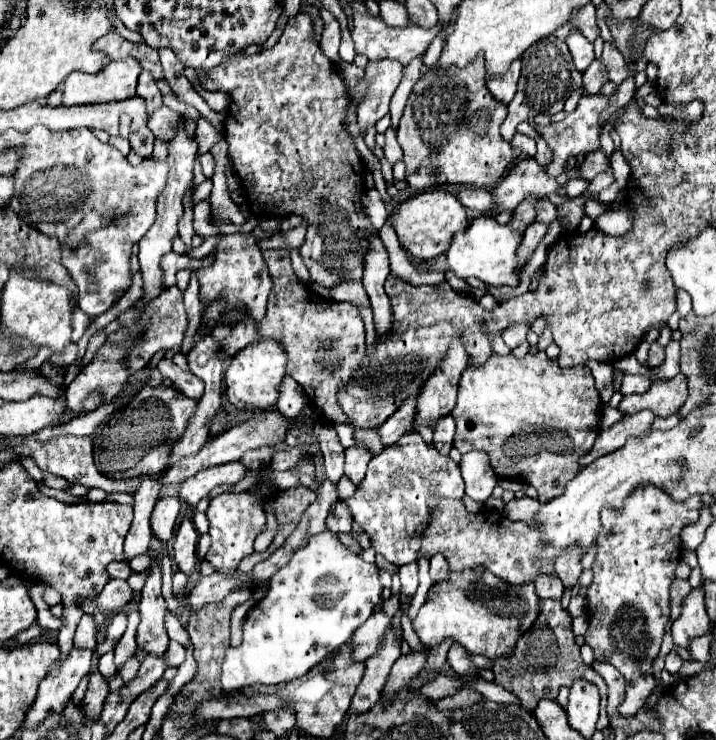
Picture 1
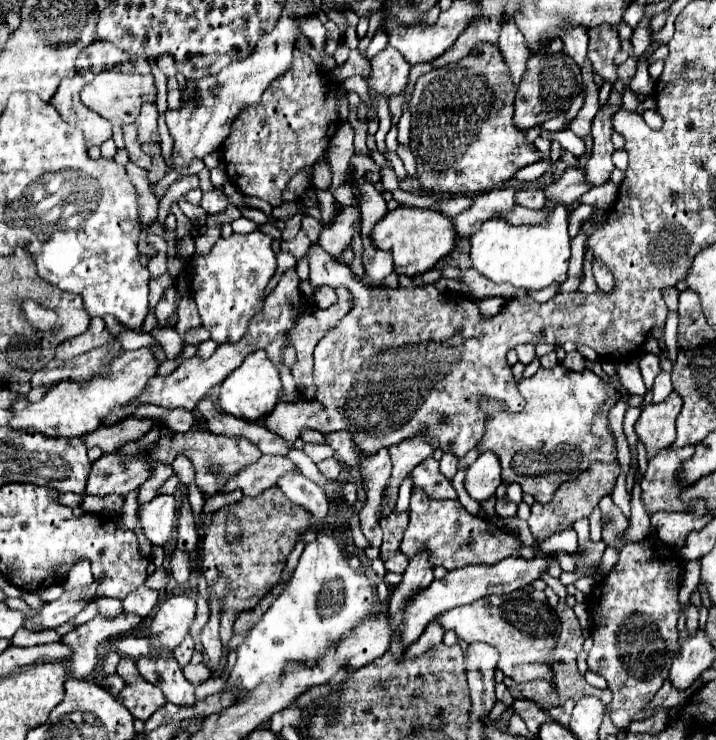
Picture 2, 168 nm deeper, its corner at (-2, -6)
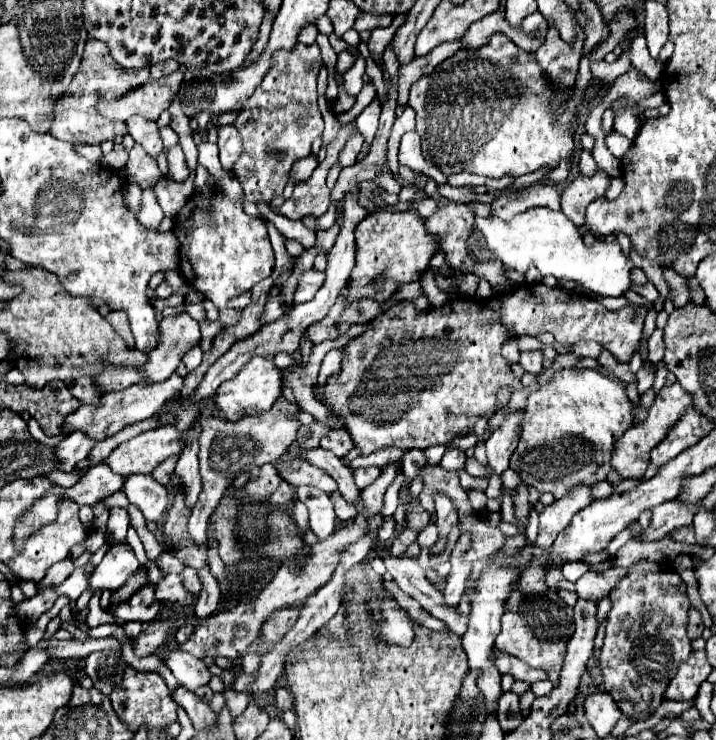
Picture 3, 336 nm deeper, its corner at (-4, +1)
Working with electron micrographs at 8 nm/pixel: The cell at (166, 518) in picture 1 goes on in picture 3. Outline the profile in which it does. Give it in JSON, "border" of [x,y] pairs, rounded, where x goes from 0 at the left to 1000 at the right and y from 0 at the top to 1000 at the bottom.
{"border":[[[182,642],[170,658],[179,677],[190,682],[207,707],[226,707],[235,688],[235,661],[212,647],[212,642]]]}

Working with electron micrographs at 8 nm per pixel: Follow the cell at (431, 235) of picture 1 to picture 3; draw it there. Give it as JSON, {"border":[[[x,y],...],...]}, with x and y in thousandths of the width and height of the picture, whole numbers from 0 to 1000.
{"border":[[[531,282],[517,288],[497,307],[497,361],[486,380],[486,407],[517,401],[536,407],[553,396],[559,382],[581,380],[598,364],[603,345],[612,339],[615,323],[595,312],[595,299],[578,285]]]}

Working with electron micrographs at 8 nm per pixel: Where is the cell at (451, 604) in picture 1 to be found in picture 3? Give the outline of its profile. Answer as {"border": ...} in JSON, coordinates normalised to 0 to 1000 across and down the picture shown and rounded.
{"border":[[[765,796],[751,804],[732,804],[715,799],[704,818],[701,831],[701,853],[693,864],[693,874],[715,888],[723,888],[735,899],[746,904],[757,904],[765,909],[765,918],[779,926],[782,904],[791,885],[791,866],[802,855],[799,820],[793,820],[777,796]]]}

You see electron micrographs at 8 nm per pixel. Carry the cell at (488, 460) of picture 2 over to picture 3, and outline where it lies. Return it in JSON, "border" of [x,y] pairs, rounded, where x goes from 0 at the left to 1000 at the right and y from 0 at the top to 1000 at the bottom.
{"border":[[[729,558],[712,561],[679,596],[679,615],[682,615],[682,628],[693,642],[701,642],[701,636],[709,634],[709,620],[715,609],[723,601],[723,569]]]}

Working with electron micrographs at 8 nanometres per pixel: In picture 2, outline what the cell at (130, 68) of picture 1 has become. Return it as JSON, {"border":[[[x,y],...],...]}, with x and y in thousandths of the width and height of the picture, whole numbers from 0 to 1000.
{"border":[[[142,97],[128,108],[128,114],[117,116],[112,132],[115,132],[120,146],[131,149],[134,154],[148,159],[151,165],[162,168],[156,169],[156,188],[165,201],[172,201],[175,192],[170,170],[190,165],[190,159],[196,154],[196,143],[201,138],[207,138],[207,135],[218,138],[218,114],[215,114],[212,100],[196,103],[196,100],[170,100],[170,97]]]}

